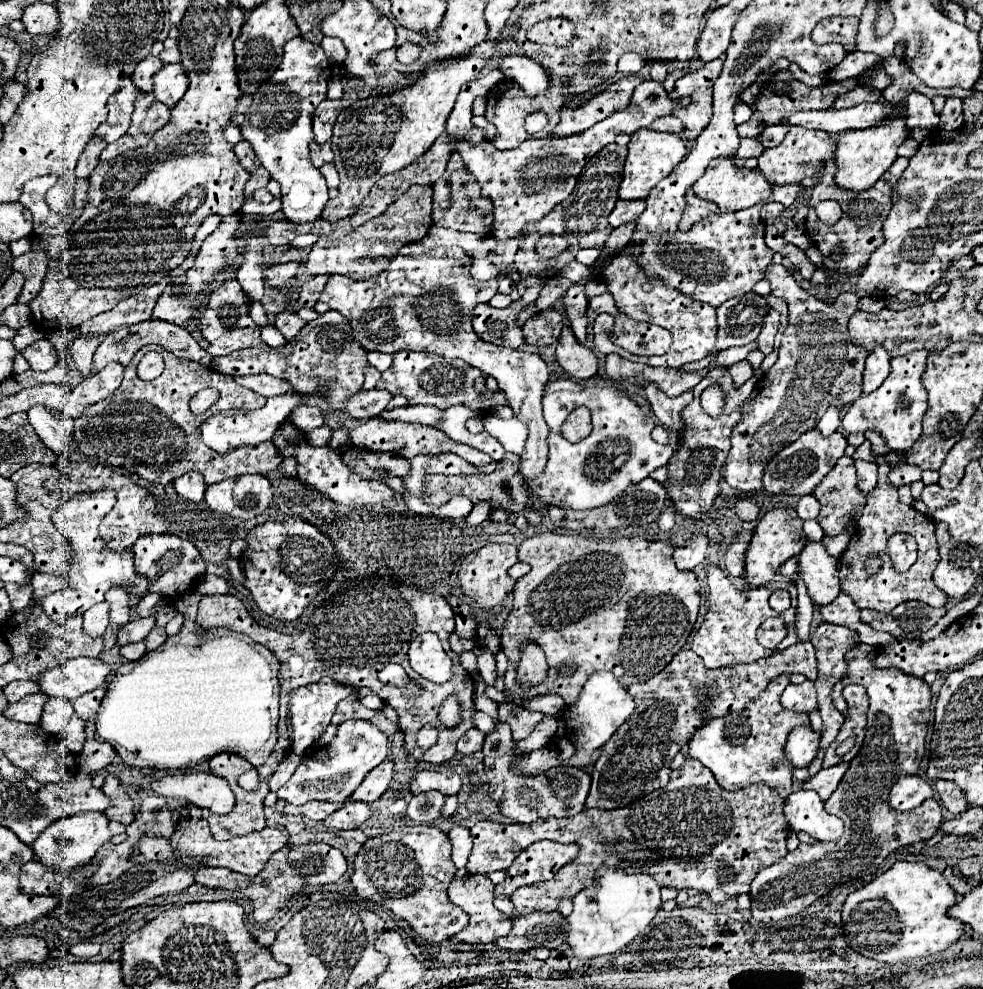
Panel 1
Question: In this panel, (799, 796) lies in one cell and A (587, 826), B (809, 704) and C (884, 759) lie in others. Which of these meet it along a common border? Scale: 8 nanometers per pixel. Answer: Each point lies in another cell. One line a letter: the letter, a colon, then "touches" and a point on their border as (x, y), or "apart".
A: touches (784, 816)
B: apart
C: touches (839, 818)

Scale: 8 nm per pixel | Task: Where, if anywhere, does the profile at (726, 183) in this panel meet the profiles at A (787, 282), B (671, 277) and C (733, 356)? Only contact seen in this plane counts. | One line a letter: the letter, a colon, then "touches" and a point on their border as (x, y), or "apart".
A: apart
B: touches (742, 208)
C: apart

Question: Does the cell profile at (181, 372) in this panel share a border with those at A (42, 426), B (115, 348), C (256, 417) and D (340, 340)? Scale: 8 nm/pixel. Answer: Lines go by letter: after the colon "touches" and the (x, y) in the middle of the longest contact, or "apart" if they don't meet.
A: touches (72, 435)
B: touches (171, 352)
C: touches (238, 446)
D: touches (221, 372)

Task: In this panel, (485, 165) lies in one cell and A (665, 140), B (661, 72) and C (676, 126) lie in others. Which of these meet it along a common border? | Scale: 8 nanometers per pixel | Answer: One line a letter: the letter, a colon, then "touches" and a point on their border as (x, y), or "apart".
A: touches (638, 130)
B: touches (656, 82)
C: touches (660, 118)

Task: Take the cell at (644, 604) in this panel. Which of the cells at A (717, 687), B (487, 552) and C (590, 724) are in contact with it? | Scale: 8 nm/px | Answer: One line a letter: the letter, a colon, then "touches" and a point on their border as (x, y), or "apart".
A: touches (658, 672)
B: touches (517, 552)
C: touches (589, 676)

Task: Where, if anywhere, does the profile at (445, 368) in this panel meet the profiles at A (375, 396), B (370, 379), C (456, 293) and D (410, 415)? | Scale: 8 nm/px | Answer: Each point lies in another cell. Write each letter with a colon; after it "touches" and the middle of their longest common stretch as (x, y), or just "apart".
A: touches (384, 391)
B: touches (378, 380)
C: touches (443, 356)
D: touches (427, 405)

